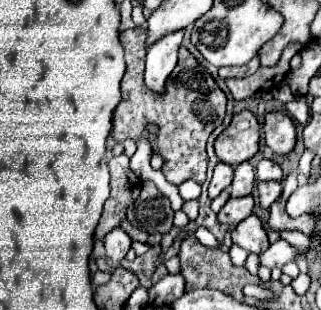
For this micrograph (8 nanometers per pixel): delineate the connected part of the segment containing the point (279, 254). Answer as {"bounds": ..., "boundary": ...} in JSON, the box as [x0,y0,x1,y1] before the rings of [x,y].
{"bounds":[259,240,299,268],"boundary":[[[279,240],[271,244],[265,252],[261,252],[259,264],[267,268],[283,268],[287,262],[293,262],[295,256],[299,256],[299,252],[293,246],[289,246],[285,240]]]}

